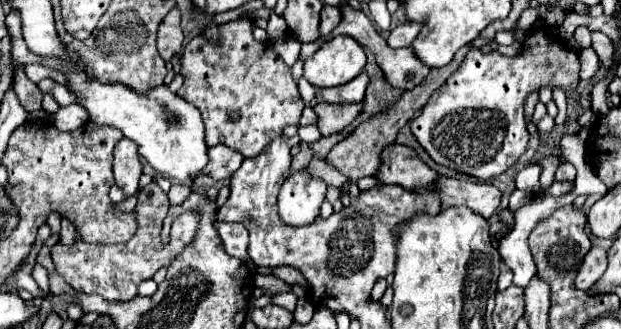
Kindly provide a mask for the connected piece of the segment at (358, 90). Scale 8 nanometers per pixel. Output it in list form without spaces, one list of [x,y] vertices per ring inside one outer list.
[[[363,71],[359,77],[355,77],[353,81],[333,87],[333,89],[317,89],[315,99],[311,101],[311,105],[315,105],[317,101],[329,101],[329,103],[361,103],[365,99],[365,89],[369,85],[369,75]]]

